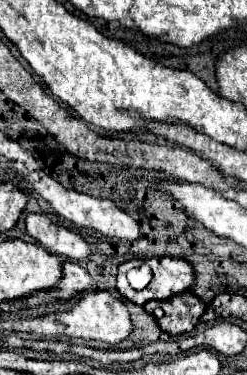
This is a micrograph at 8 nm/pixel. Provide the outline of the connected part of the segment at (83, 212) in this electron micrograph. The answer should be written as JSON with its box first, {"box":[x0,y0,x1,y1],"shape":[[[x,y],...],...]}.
{"box":[39,179,139,241],"shape":[[[51,179],[51,183],[47,181],[47,185],[39,183],[39,195],[51,203],[51,207],[55,209],[55,213],[59,213],[63,219],[71,221],[77,227],[85,227],[85,229],[95,229],[105,237],[117,237],[117,239],[127,239],[127,241],[135,241],[139,239],[139,223],[127,215],[125,211],[117,209],[117,205],[111,199],[95,199],[87,193],[77,193],[73,189],[65,189],[61,183],[57,183],[55,179]]]}

